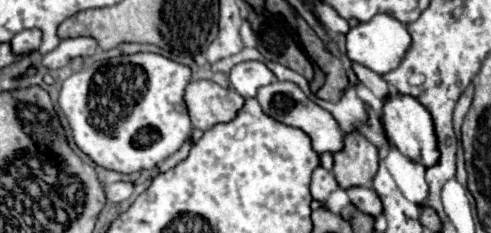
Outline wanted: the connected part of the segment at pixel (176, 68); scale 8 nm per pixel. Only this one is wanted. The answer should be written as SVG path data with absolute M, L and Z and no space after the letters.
M140 52L94 62L68 76L58 104L68 118L76 146L98 166L122 174L152 170L192 138L184 88L192 82L188 66L160 54Z

